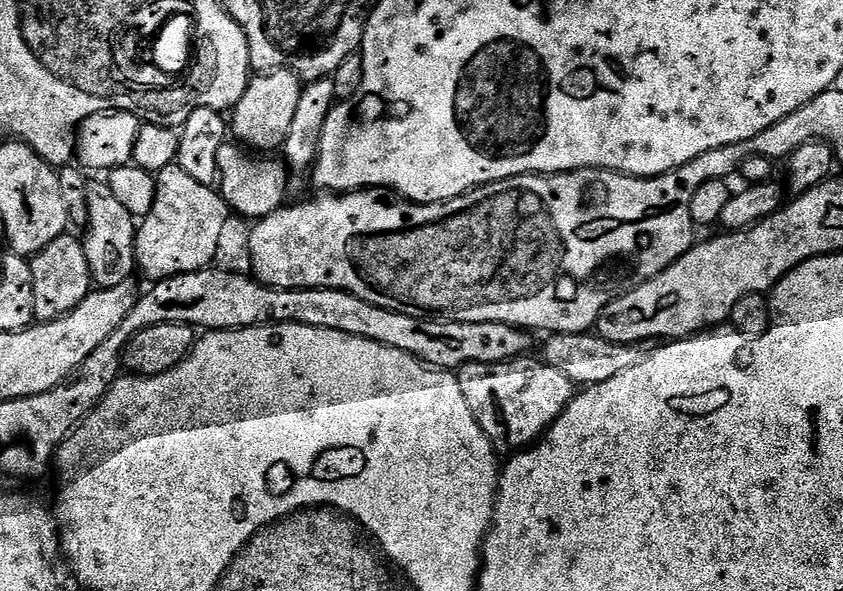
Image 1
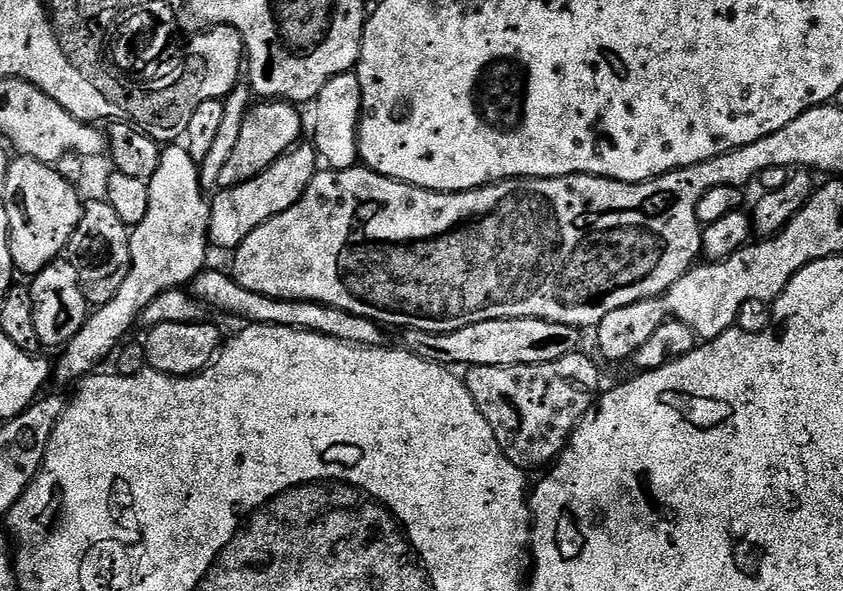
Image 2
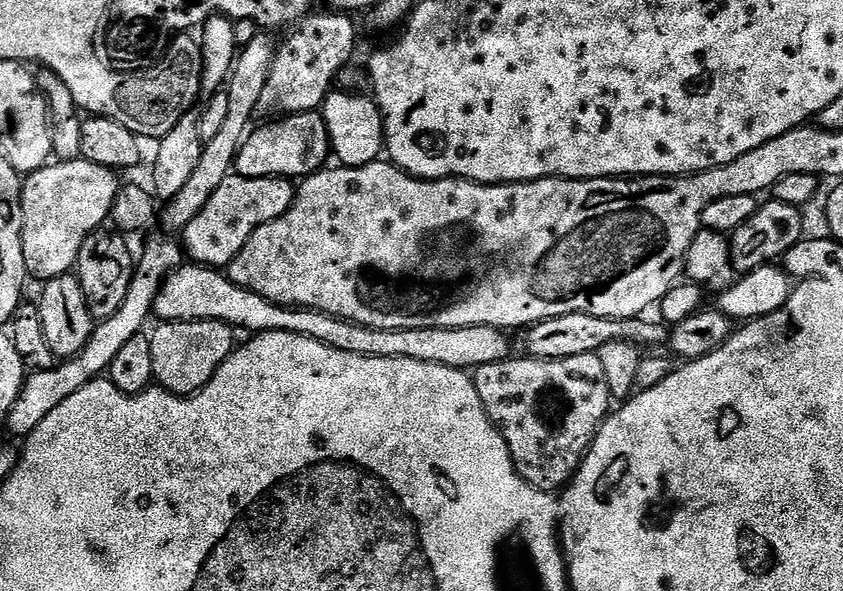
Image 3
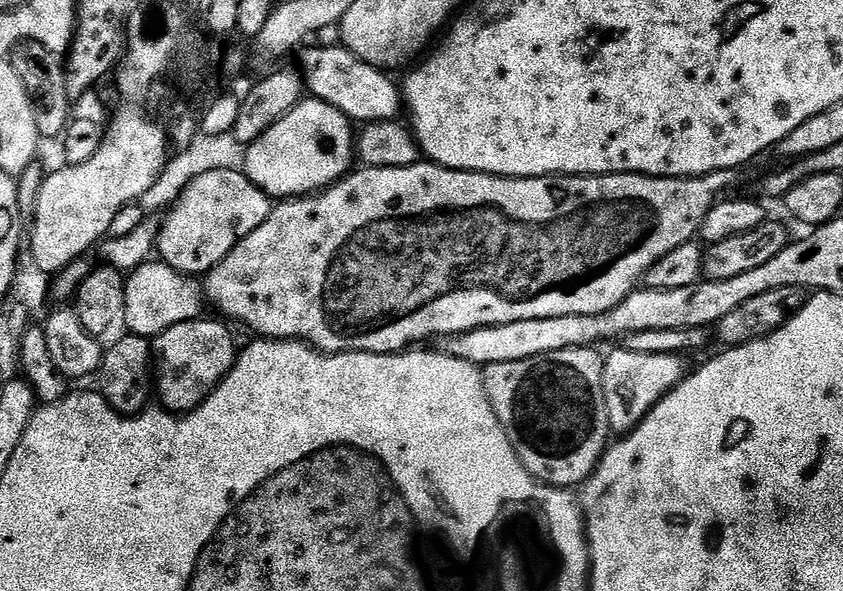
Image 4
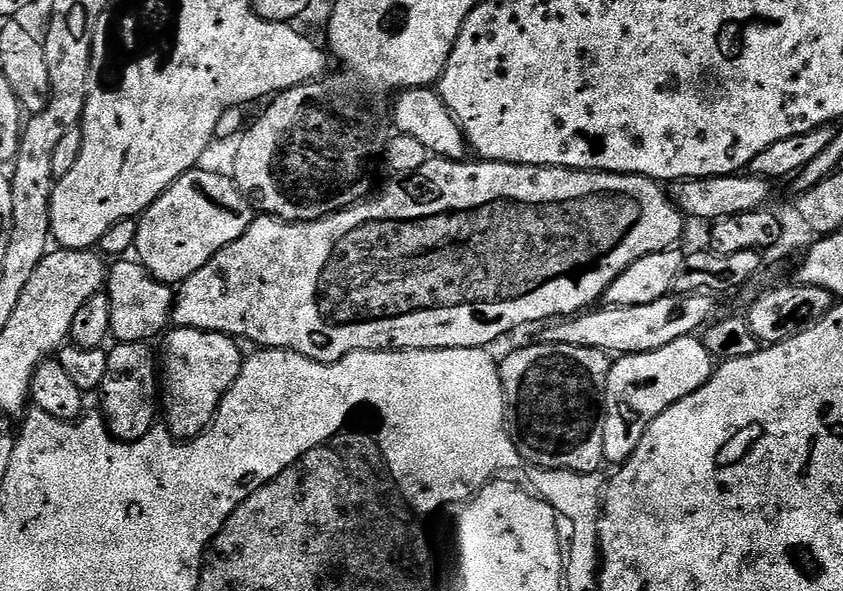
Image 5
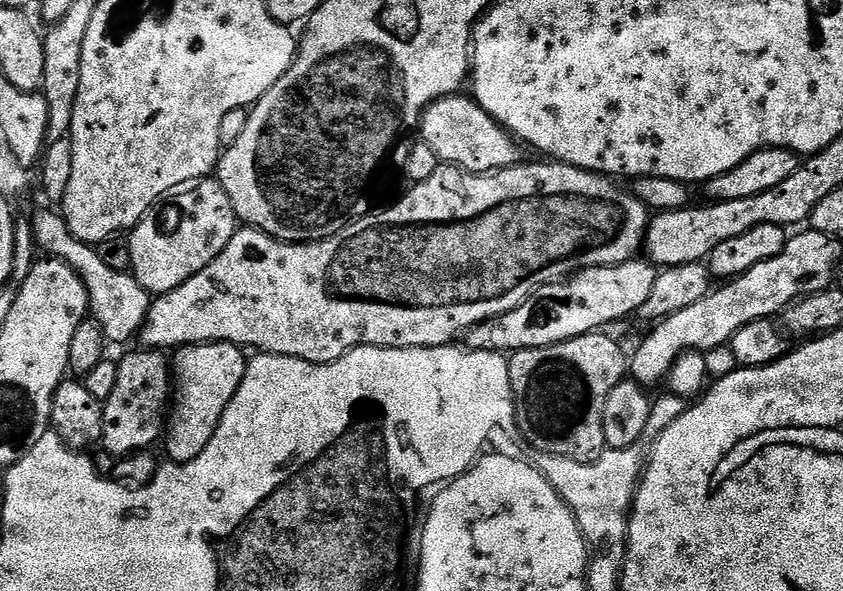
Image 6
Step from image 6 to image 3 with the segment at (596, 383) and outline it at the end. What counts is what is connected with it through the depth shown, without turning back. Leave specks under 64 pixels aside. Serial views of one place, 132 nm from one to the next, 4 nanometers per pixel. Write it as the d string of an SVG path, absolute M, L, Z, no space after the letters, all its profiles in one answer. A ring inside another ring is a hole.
M594 352L561 360L523 359L509 358L475 369L476 389L490 422L502 434L520 477L535 491L552 494L563 489L579 473L580 463L596 436L596 429L610 411L608 383L602 371L602 358Z

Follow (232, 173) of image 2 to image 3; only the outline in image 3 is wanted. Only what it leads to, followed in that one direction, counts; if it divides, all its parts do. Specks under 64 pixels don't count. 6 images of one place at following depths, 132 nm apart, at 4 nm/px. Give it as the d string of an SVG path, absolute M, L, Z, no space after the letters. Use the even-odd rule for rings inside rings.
M319 111L297 112L295 116L276 118L261 124L264 125L257 132L249 131L240 145L236 153L235 175L246 178L303 178L321 171L329 163L328 131Z

